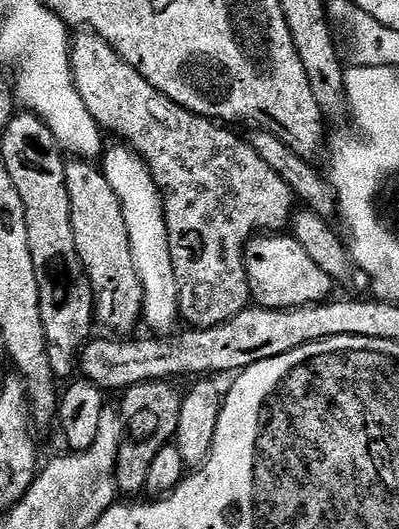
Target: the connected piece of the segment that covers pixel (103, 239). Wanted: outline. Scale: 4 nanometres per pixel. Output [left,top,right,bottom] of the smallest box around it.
[65,160,145,330]

